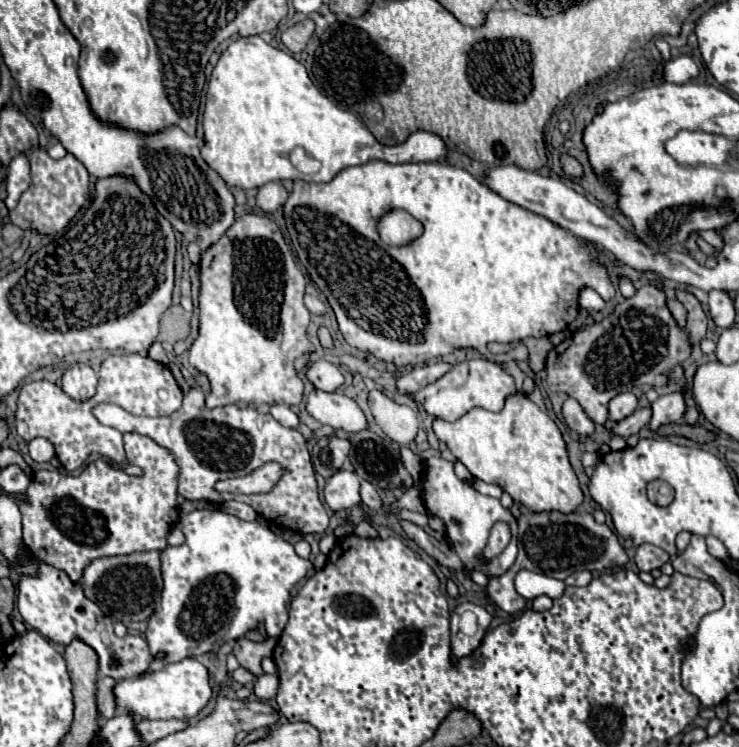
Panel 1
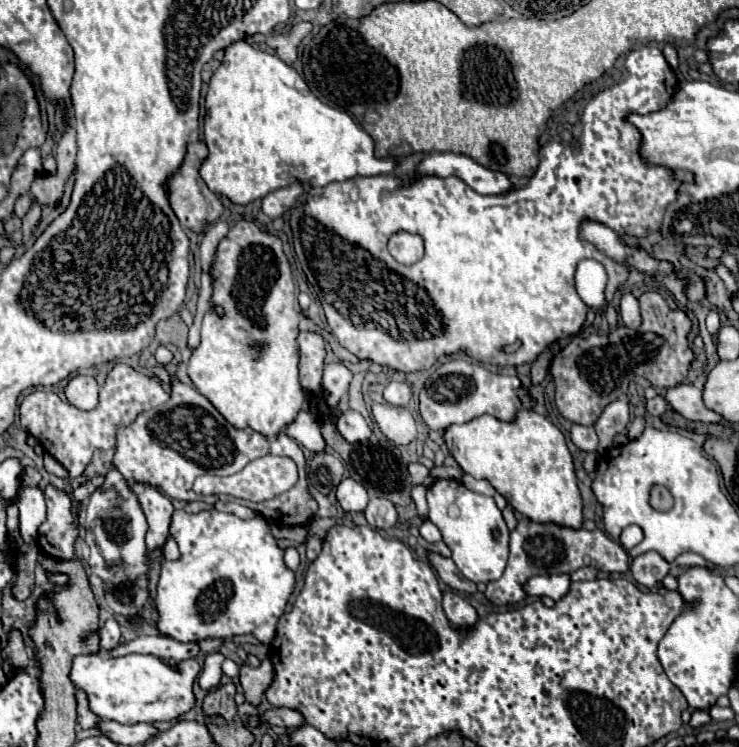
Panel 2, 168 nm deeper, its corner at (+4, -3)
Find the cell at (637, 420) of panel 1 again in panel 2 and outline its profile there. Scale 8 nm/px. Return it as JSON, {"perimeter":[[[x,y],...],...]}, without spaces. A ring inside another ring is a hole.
{"perimeter":[[[656,395],[654,399],[650,399],[650,401],[646,403],[646,409],[648,409],[650,415],[662,415],[668,407],[670,407],[670,405],[668,405],[668,401],[664,399],[664,395]]]}

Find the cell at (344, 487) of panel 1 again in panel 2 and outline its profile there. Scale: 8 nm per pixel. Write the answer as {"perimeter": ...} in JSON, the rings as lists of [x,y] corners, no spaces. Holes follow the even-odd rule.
{"perimeter":[[[344,479],[338,489],[336,489],[336,499],[340,503],[340,507],[348,513],[360,513],[366,509],[370,497],[366,493],[366,489],[356,483],[354,479]]]}

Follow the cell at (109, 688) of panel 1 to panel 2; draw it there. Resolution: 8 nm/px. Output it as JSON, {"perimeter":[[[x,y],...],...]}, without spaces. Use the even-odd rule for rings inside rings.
{"perimeter":[[[76,691],[76,711],[78,711],[78,725],[82,729],[90,729],[90,727],[96,727],[98,725],[98,717],[92,715],[92,711],[88,711],[88,699],[84,699],[84,691]]]}

